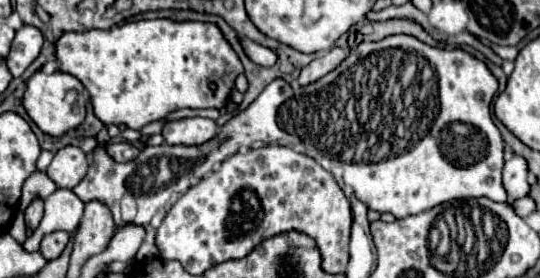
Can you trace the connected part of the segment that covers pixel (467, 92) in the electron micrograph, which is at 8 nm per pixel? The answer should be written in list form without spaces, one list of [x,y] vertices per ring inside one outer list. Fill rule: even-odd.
[[[390,35],[376,43],[360,43],[334,71],[306,87],[292,87],[284,79],[272,81],[250,107],[236,113],[220,127],[214,139],[200,147],[172,147],[162,143],[160,147],[142,149],[134,161],[116,163],[106,151],[110,136],[104,126],[96,137],[98,145],[94,149],[94,165],[72,191],[82,201],[104,203],[112,211],[116,227],[122,223],[120,201],[126,193],[130,193],[138,203],[138,213],[132,225],[144,227],[170,201],[172,193],[186,193],[230,155],[246,151],[254,143],[268,145],[284,139],[292,145],[314,145],[324,157],[338,161],[344,169],[344,183],[354,189],[356,199],[360,199],[368,209],[392,213],[396,219],[430,211],[432,207],[452,199],[488,197],[494,201],[506,201],[506,191],[502,187],[504,141],[490,115],[490,103],[496,91],[496,77],[482,61],[466,51],[430,47],[410,35]]]

